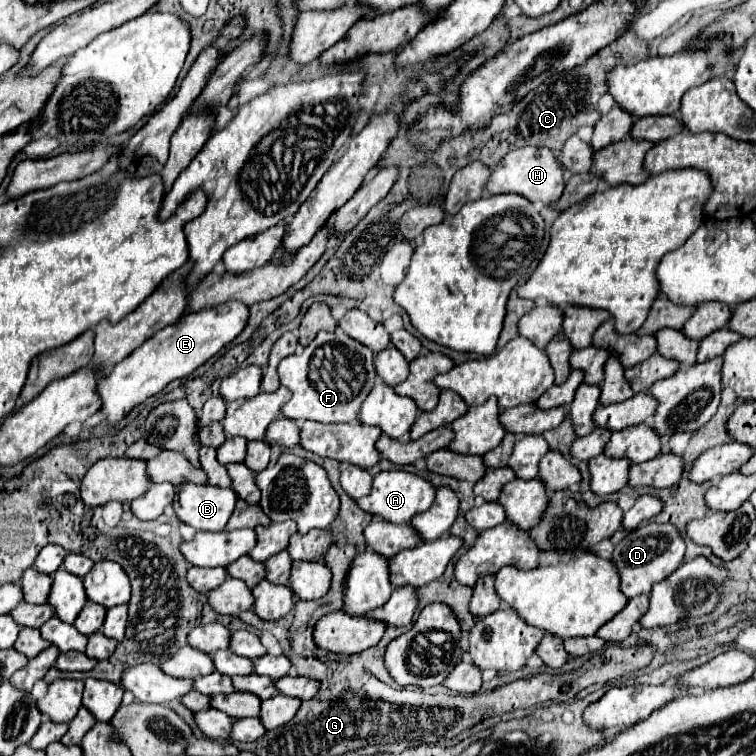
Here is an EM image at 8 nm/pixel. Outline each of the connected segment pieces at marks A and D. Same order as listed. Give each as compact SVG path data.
M382 471L374 477L372 481L372 491L370 495L358 499L358 507L372 517L378 517L388 523L408 523L414 515L426 511L434 503L434 493L436 489L422 477L406 473L406 471Z
M648 523L632 533L628 533L616 547L612 561L618 569L620 575L620 591L632 599L636 595L648 595L650 587L662 579L666 579L670 573L678 569L678 565L684 559L684 541L680 533L672 525L662 525L662 523Z

